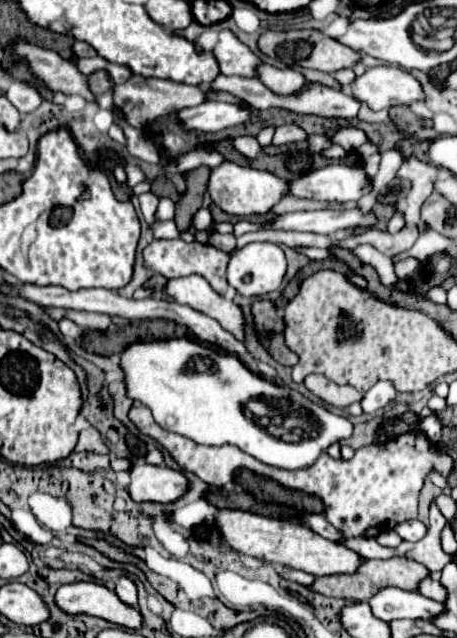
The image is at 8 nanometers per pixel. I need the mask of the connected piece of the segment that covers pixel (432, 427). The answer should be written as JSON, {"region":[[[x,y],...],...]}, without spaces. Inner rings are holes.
{"region":[[[431,415],[431,417],[421,419],[421,427],[423,427],[423,433],[427,435],[429,443],[435,445],[435,439],[441,437],[441,425],[439,425],[439,421],[437,421],[437,415]]]}

